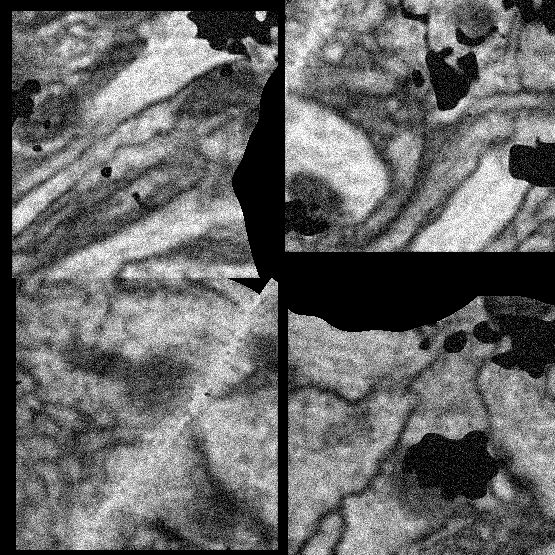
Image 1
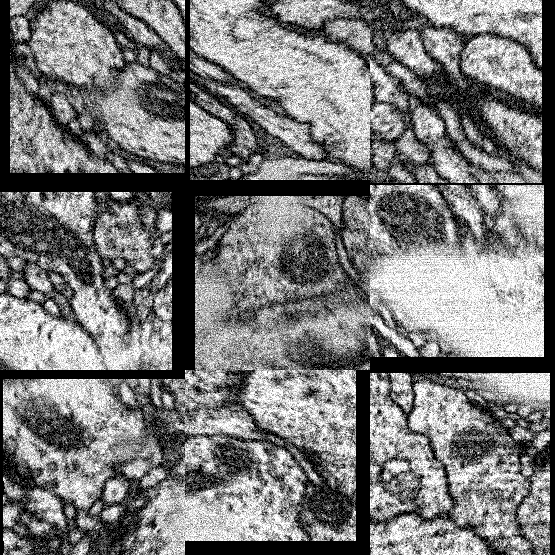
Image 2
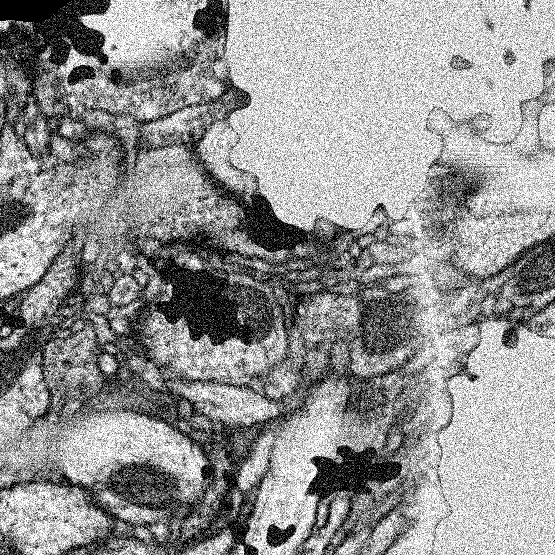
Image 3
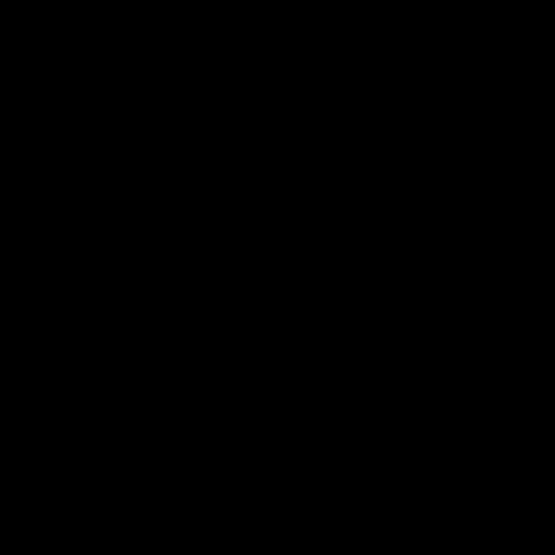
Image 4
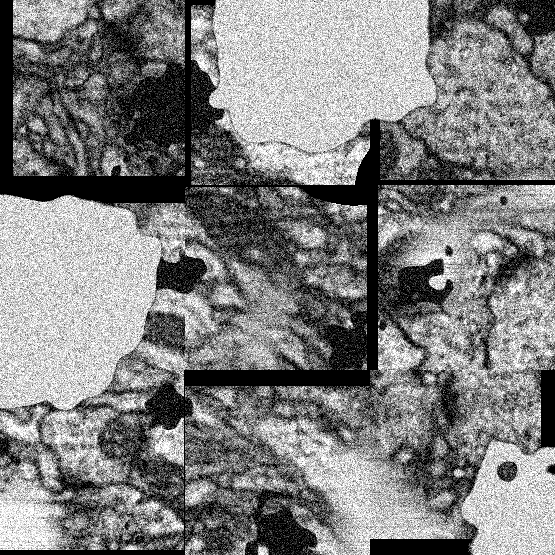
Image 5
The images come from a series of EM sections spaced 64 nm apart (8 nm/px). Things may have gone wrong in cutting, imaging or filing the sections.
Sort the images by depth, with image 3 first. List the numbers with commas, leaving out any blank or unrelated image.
3, 2, 1, 5

